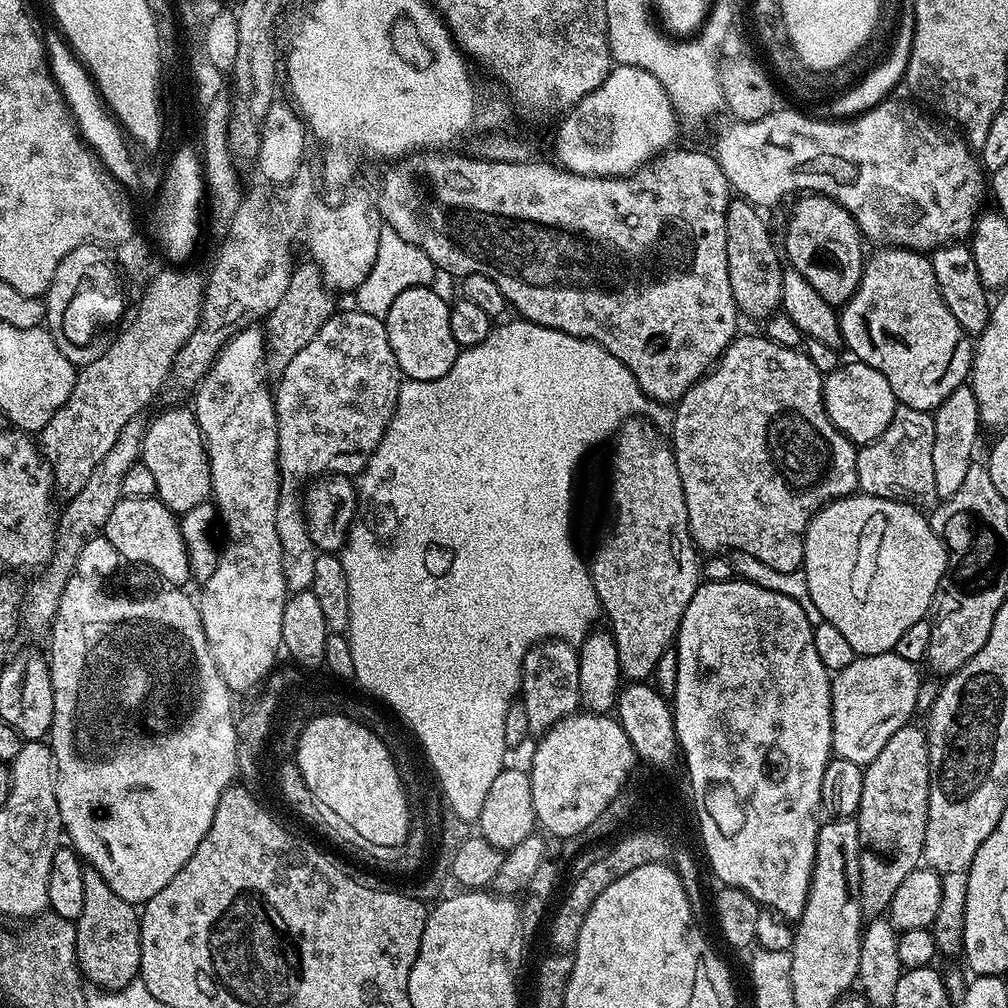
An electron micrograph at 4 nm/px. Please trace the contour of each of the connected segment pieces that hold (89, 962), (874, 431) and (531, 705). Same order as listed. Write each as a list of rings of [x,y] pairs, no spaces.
[[[90,866],[85,867],[82,874],[82,910],[74,923],[76,962],[89,985],[92,983],[100,990],[115,990],[124,988],[139,977],[140,917],[137,905],[118,898],[118,894],[106,886],[106,878]]]
[[[857,360],[841,364],[825,375],[824,409],[835,426],[852,443],[863,446],[877,439],[886,430],[898,401],[890,382],[878,370]]]
[[[553,638],[540,640],[528,651],[520,671],[519,699],[526,706],[526,722],[529,733],[539,738],[549,732],[562,718],[576,715],[581,707],[578,690],[578,666],[580,658],[577,649],[567,640]]]

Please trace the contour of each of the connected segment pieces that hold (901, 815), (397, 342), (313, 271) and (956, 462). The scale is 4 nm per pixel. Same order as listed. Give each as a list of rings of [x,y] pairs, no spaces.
[[[909,722],[894,734],[890,734],[890,742],[878,750],[878,758],[874,758],[864,768],[862,778],[862,802],[854,817],[856,824],[860,827],[860,905],[865,921],[877,920],[888,911],[888,903],[894,898],[898,886],[916,868],[921,867],[924,858],[924,843],[926,842],[926,818],[928,817],[928,803],[930,802],[930,750],[928,749],[928,733],[923,727],[915,728],[915,723]]]
[[[425,286],[423,288],[411,288],[410,290],[402,290],[402,294],[398,294],[398,298],[394,298],[394,302],[390,306],[388,313],[383,316],[383,322],[386,326],[386,334],[390,342],[390,350],[394,350],[394,358],[398,362],[401,373],[410,380],[437,380],[442,378],[442,374],[446,374],[450,370],[450,366],[454,366],[458,355],[458,346],[454,342],[454,334],[450,331],[450,314],[452,313],[449,301],[444,301],[438,293],[435,292],[435,287]]]
[[[313,262],[306,264],[297,263],[292,270],[292,276],[286,286],[286,294],[282,294],[282,302],[274,306],[274,310],[268,313],[266,317],[266,352],[270,357],[270,364],[276,367],[276,370],[282,370],[322,330],[322,326],[334,315],[332,308],[333,293],[324,285],[323,274]]]
[[[963,384],[933,411],[934,442],[932,461],[938,499],[945,500],[958,492],[969,467],[974,463],[974,446],[981,429],[977,399],[971,385]]]

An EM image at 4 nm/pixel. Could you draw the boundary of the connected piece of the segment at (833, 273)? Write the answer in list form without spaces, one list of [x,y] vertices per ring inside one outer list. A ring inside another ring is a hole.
[[[804,194],[797,200],[800,201],[793,206],[784,228],[783,255],[796,275],[806,278],[828,304],[843,306],[856,293],[864,273],[866,244],[860,235],[860,227],[831,196]]]

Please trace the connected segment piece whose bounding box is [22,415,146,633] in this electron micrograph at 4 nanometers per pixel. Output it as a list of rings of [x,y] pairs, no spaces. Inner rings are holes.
[[[138,415],[118,434],[118,442],[110,446],[106,458],[94,466],[94,474],[86,478],[86,486],[78,490],[78,494],[67,501],[68,505],[62,508],[58,518],[58,531],[56,533],[56,546],[52,551],[52,558],[39,573],[40,578],[32,585],[27,585],[26,599],[22,605],[22,624],[25,629],[32,632],[47,633],[51,629],[54,618],[58,614],[58,606],[62,598],[62,590],[66,590],[66,582],[76,569],[78,554],[82,554],[82,546],[91,536],[101,535],[104,523],[110,518],[110,510],[122,498],[122,474],[130,470],[140,459],[140,439],[144,436],[146,420]]]

